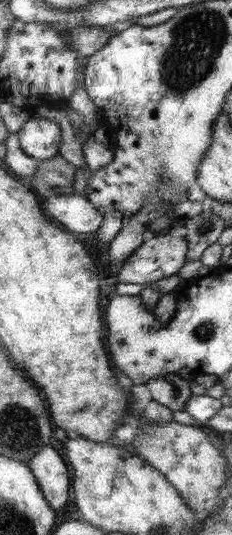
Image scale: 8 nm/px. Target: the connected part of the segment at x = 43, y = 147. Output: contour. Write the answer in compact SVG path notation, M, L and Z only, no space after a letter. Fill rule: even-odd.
M32 116L16 134L22 151L34 159L44 161L59 155L61 131L54 120Z

